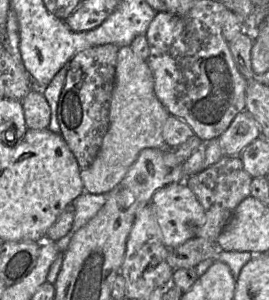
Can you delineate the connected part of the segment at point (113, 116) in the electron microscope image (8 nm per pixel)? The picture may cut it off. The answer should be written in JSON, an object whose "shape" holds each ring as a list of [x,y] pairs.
{"shape":[[[131,46],[120,47],[109,111],[109,128],[93,163],[80,170],[84,192],[110,192],[124,178],[143,149],[165,148],[162,129],[169,114],[155,94],[154,77],[147,61],[137,56]]]}

